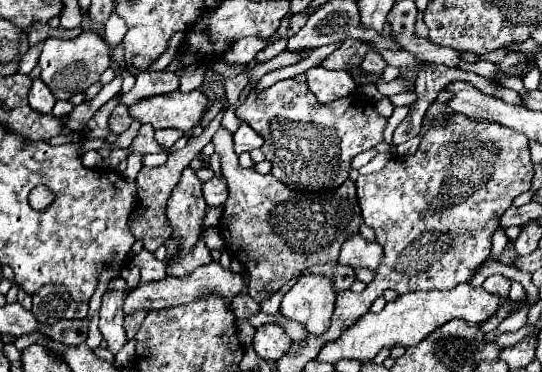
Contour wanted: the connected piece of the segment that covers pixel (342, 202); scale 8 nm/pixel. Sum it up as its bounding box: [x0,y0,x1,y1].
[213,128,363,302]

